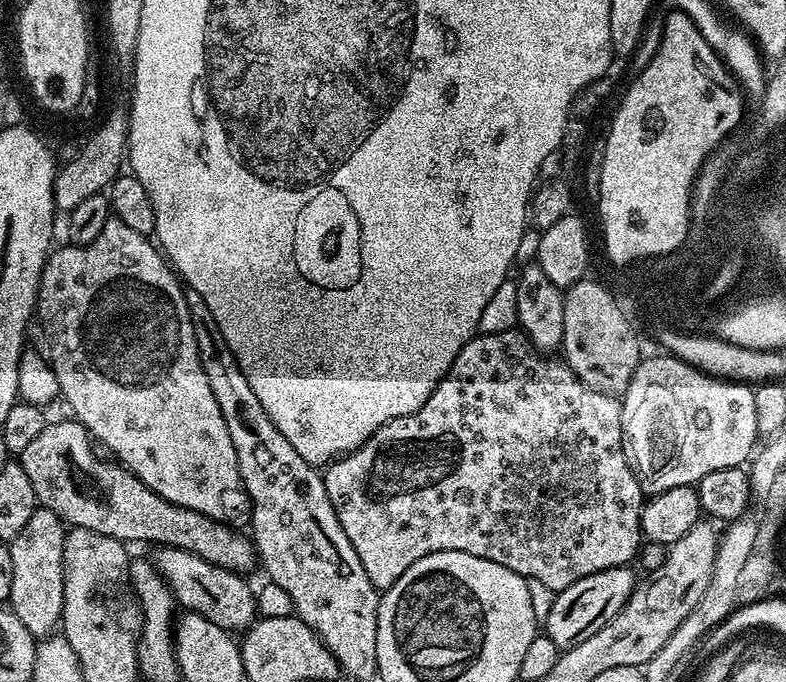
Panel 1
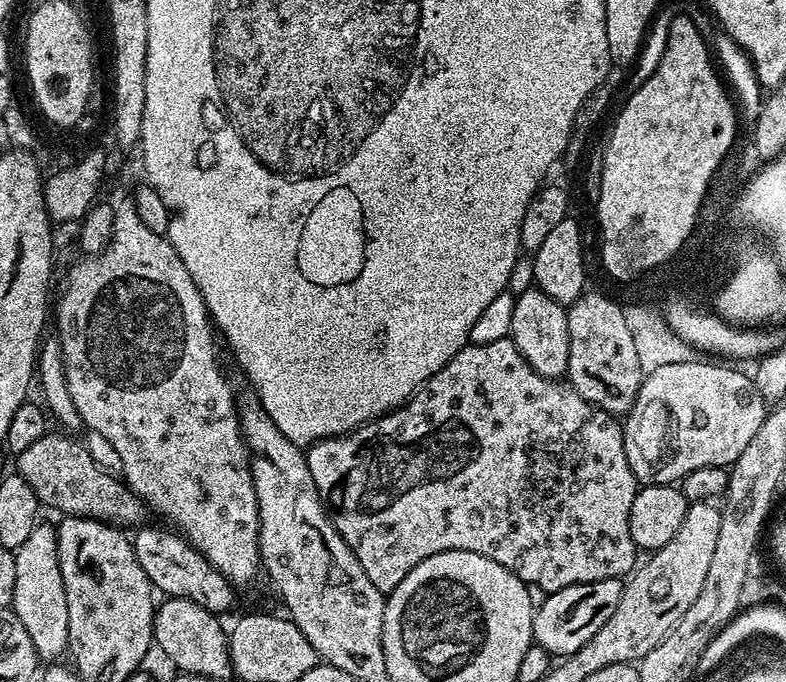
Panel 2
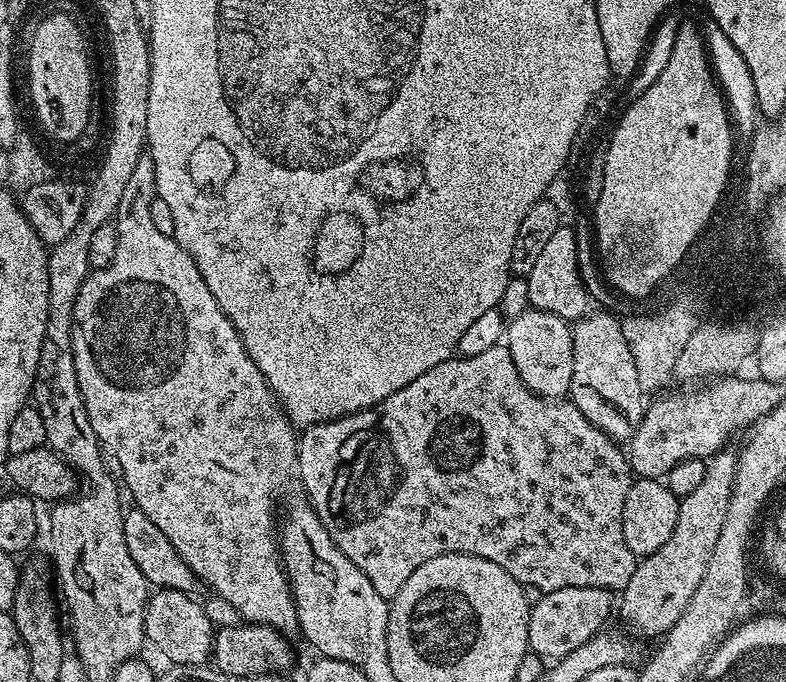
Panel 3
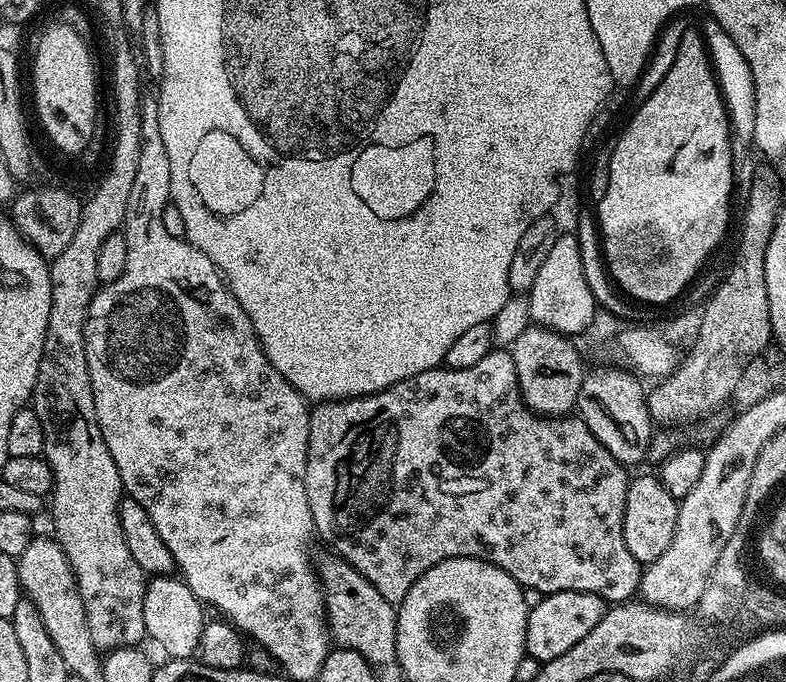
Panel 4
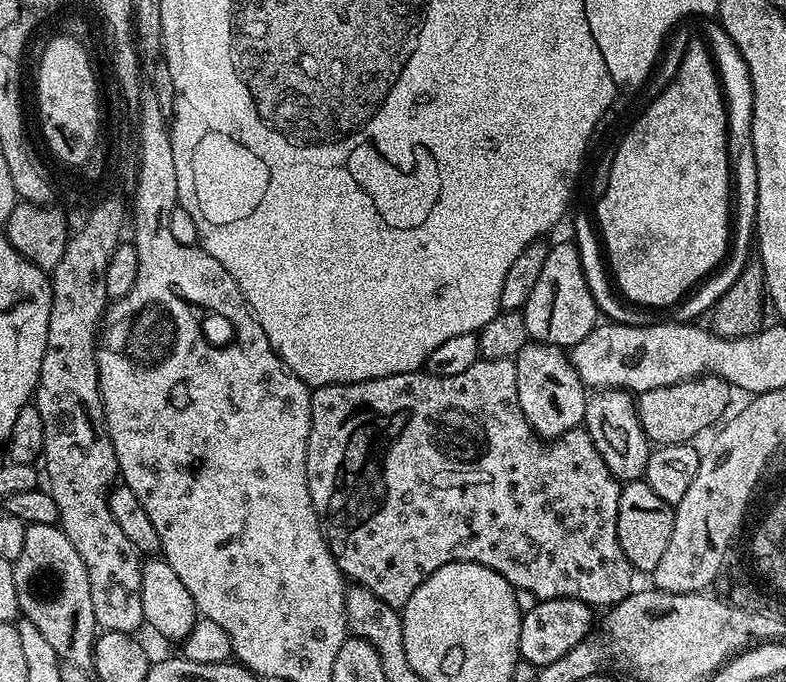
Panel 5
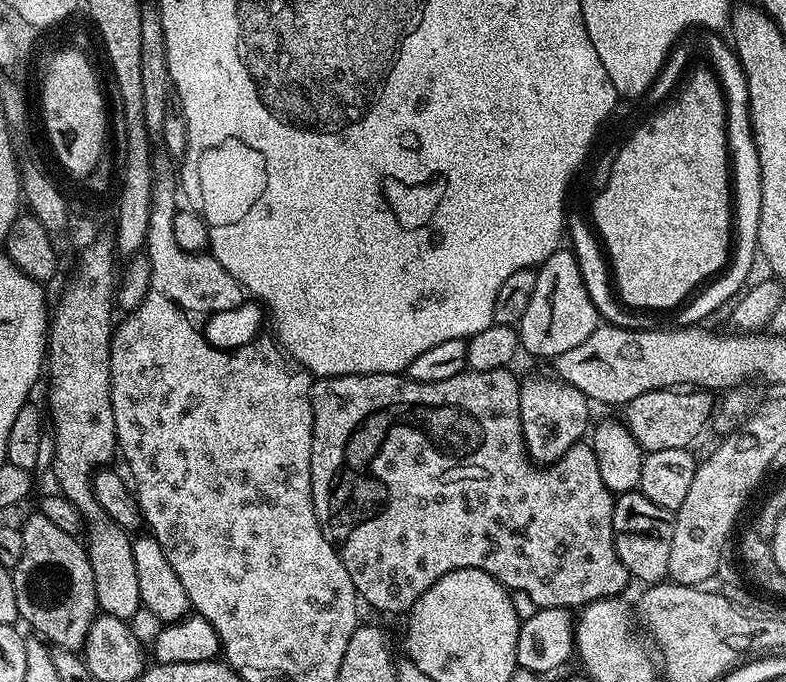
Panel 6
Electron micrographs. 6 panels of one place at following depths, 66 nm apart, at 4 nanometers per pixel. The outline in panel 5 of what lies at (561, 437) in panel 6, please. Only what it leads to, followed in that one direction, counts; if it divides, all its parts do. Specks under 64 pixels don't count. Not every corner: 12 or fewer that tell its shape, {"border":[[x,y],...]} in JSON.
{"border":[[563,349],[514,359],[519,406],[537,436],[583,423],[588,390]]}

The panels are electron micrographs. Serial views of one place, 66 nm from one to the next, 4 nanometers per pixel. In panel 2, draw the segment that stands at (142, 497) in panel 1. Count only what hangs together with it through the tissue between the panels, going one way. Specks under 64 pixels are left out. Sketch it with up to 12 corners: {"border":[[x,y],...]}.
{"border":[[46,434],[15,471],[45,509],[140,526],[146,505],[71,435]]}

